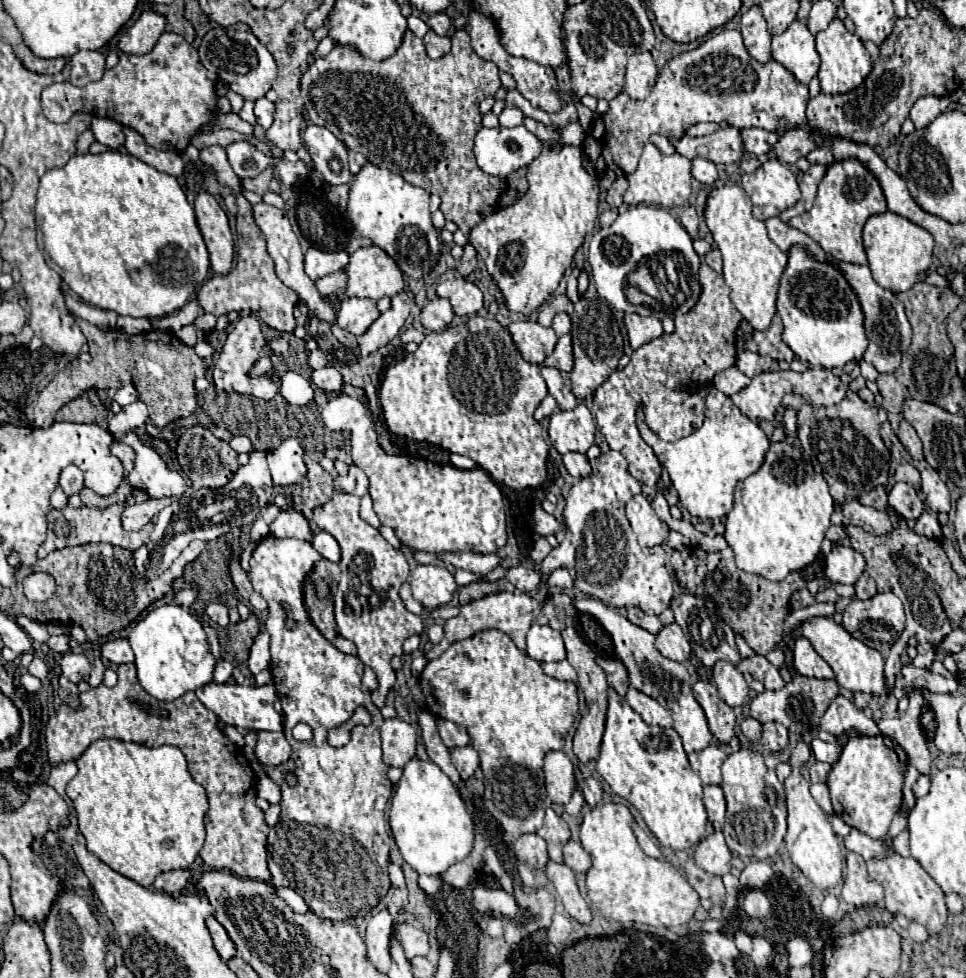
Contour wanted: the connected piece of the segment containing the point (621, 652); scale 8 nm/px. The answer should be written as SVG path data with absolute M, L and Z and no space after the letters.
M594 598L574 600L574 602L576 602L576 608L580 612L592 614L608 630L608 634L612 636L614 648L616 648L616 656L626 664L626 668L630 672L632 686L638 688L640 692L646 692L648 696L654 696L654 700L658 700L666 710L670 710L670 714L674 718L674 730L680 734L686 754L704 750L712 742L712 734L708 730L706 716L704 716L700 704L696 702L696 698L692 694L688 670L680 662L674 662L674 660L664 658L654 648L654 634L650 634L644 628L632 624L626 616L618 614L614 608L602 604L600 600L594 600Z

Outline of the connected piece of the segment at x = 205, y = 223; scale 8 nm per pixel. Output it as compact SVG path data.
M200 192L194 200L200 232L210 252L210 266L216 274L228 274L234 260L234 240L228 228L228 216L212 194Z

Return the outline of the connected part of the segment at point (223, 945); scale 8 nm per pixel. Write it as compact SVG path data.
M210 916L210 918L206 920L206 924L208 924L208 930L210 930L210 934L212 934L212 940L214 940L214 946L216 946L218 954L220 954L220 958L222 958L224 962L230 960L230 958L236 954L236 946L234 946L234 942L230 940L228 932L224 930L224 926L222 926L214 916Z

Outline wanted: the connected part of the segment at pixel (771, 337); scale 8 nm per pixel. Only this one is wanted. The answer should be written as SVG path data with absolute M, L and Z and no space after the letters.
M776 314L770 328L766 332L754 332L754 338L748 342L748 350L754 350L754 352L768 352L768 356L772 354L772 358L776 360L792 360L794 354L788 350L788 346L782 342L782 320L780 316Z

